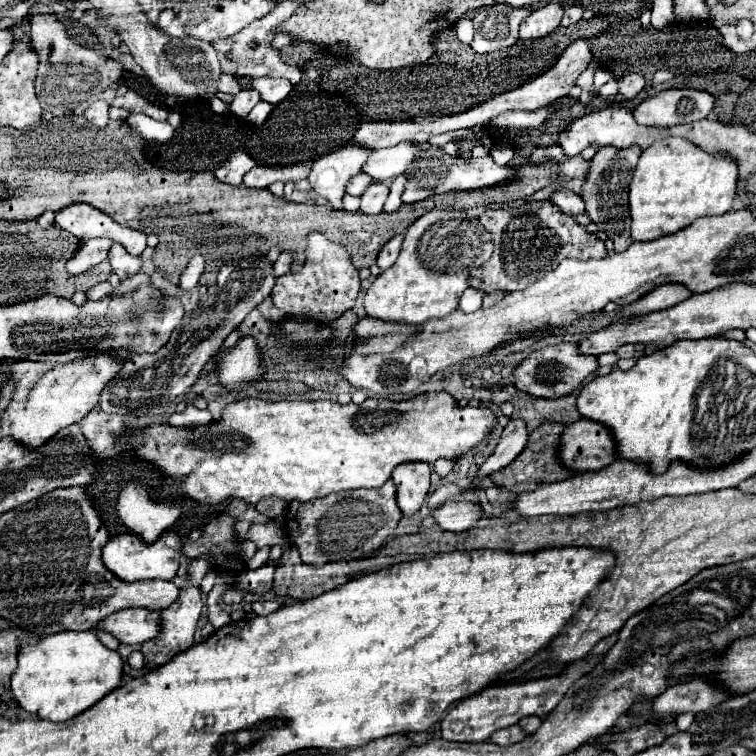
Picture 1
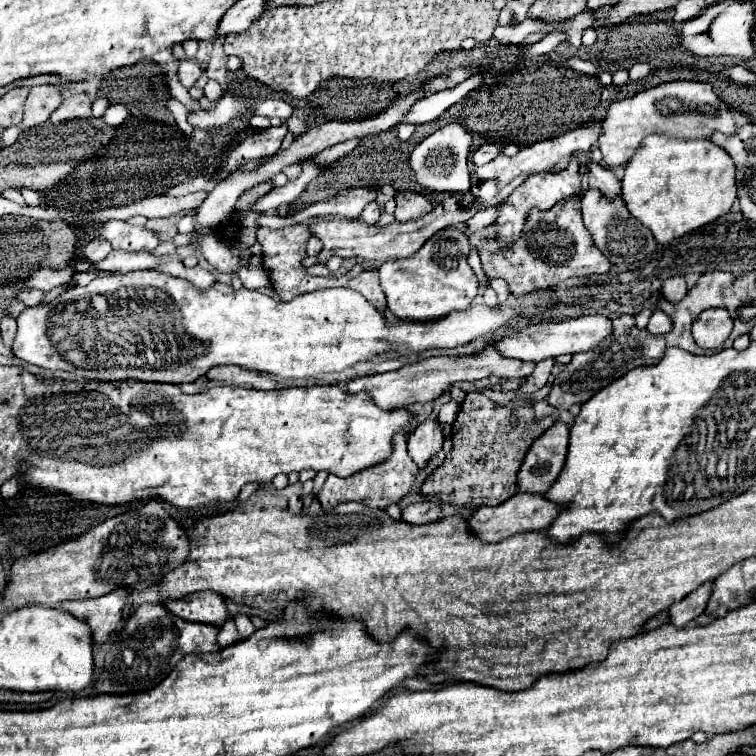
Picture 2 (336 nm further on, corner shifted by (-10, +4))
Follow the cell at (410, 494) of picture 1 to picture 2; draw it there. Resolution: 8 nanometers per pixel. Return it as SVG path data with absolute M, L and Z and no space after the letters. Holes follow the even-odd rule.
M424 422L408 436L408 454L418 464L418 468L426 468L426 464L442 450L444 438L438 422Z

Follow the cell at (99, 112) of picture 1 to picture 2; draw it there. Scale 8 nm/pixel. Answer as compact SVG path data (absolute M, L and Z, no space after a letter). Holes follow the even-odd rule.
M76 94L70 96L68 100L64 100L58 110L52 112L52 122L64 122L64 120L72 120L72 118L88 118L92 110L92 102L86 94Z

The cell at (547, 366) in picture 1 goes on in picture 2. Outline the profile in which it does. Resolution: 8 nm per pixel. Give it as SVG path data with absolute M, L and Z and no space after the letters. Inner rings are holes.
M486 346L482 352L470 354L470 356L428 358L428 360L404 366L400 370L356 378L348 382L348 392L356 394L360 390L366 390L376 406L380 406L382 410L396 410L396 408L406 408L408 404L414 404L414 402L436 400L446 388L450 388L456 382L476 382L476 380L490 378L490 376L504 378L504 380L526 380L535 368L535 363L504 358L494 346Z

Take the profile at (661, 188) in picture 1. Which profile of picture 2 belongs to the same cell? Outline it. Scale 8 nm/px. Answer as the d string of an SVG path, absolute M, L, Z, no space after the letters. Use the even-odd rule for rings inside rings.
M648 136L626 164L622 198L630 214L652 230L658 244L668 244L730 212L736 200L736 168L732 158L710 140Z

